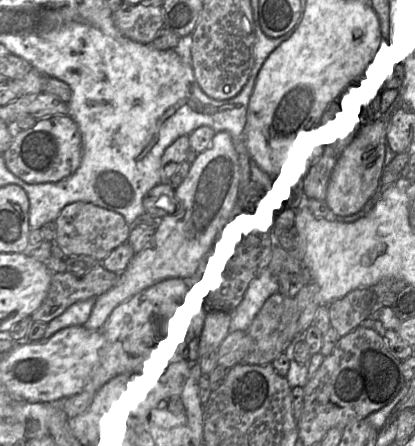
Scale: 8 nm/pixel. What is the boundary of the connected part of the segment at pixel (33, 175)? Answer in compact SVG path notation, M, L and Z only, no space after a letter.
M69 115L44 117L28 130L15 130L9 148L1 154L7 169L29 184L58 182L73 174L82 157L82 138Z

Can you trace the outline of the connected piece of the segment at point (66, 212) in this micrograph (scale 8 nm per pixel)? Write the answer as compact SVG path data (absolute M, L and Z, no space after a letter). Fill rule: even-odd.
M77 201L66 205L55 220L55 243L68 256L88 256L102 262L114 249L128 241L131 231L124 217L92 203Z

